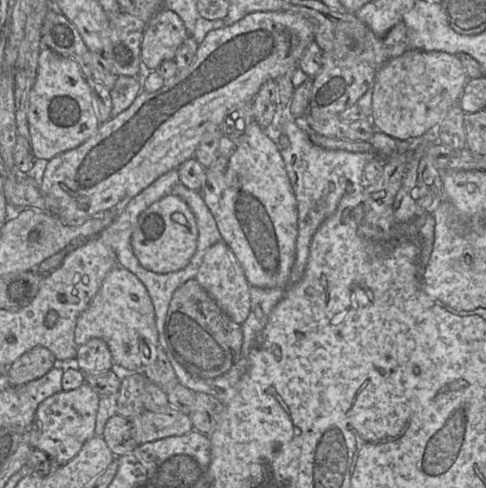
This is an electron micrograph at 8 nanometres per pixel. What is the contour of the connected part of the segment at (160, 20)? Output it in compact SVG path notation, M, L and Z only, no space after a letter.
M162 8L147 24L141 40L141 80L155 71L165 60L173 60L177 49L187 37L180 17Z

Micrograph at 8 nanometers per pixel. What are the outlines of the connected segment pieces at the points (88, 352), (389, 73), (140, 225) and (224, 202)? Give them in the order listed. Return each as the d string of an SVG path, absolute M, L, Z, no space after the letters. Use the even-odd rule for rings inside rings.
M92 338L78 346L75 362L83 373L100 373L111 370L113 366L109 347L100 338Z
M408 50L377 70L373 83L370 120L375 129L397 139L423 135L438 126L449 109L458 103L469 77L460 59L443 51Z
M170 193L151 204L139 216L131 235L131 246L138 262L155 273L169 273L187 266L197 249L198 230L187 203Z
M255 121L237 139L221 136L213 164L205 169L200 192L211 211L222 241L233 251L250 286L259 288L283 287L289 280L295 261L298 234L297 200L289 181L278 146Z

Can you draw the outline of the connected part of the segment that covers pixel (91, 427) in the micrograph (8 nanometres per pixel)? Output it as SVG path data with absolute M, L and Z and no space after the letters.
M86 383L70 391L60 391L42 401L35 412L30 431L32 449L38 449L61 466L72 460L86 441L95 436L100 396Z

